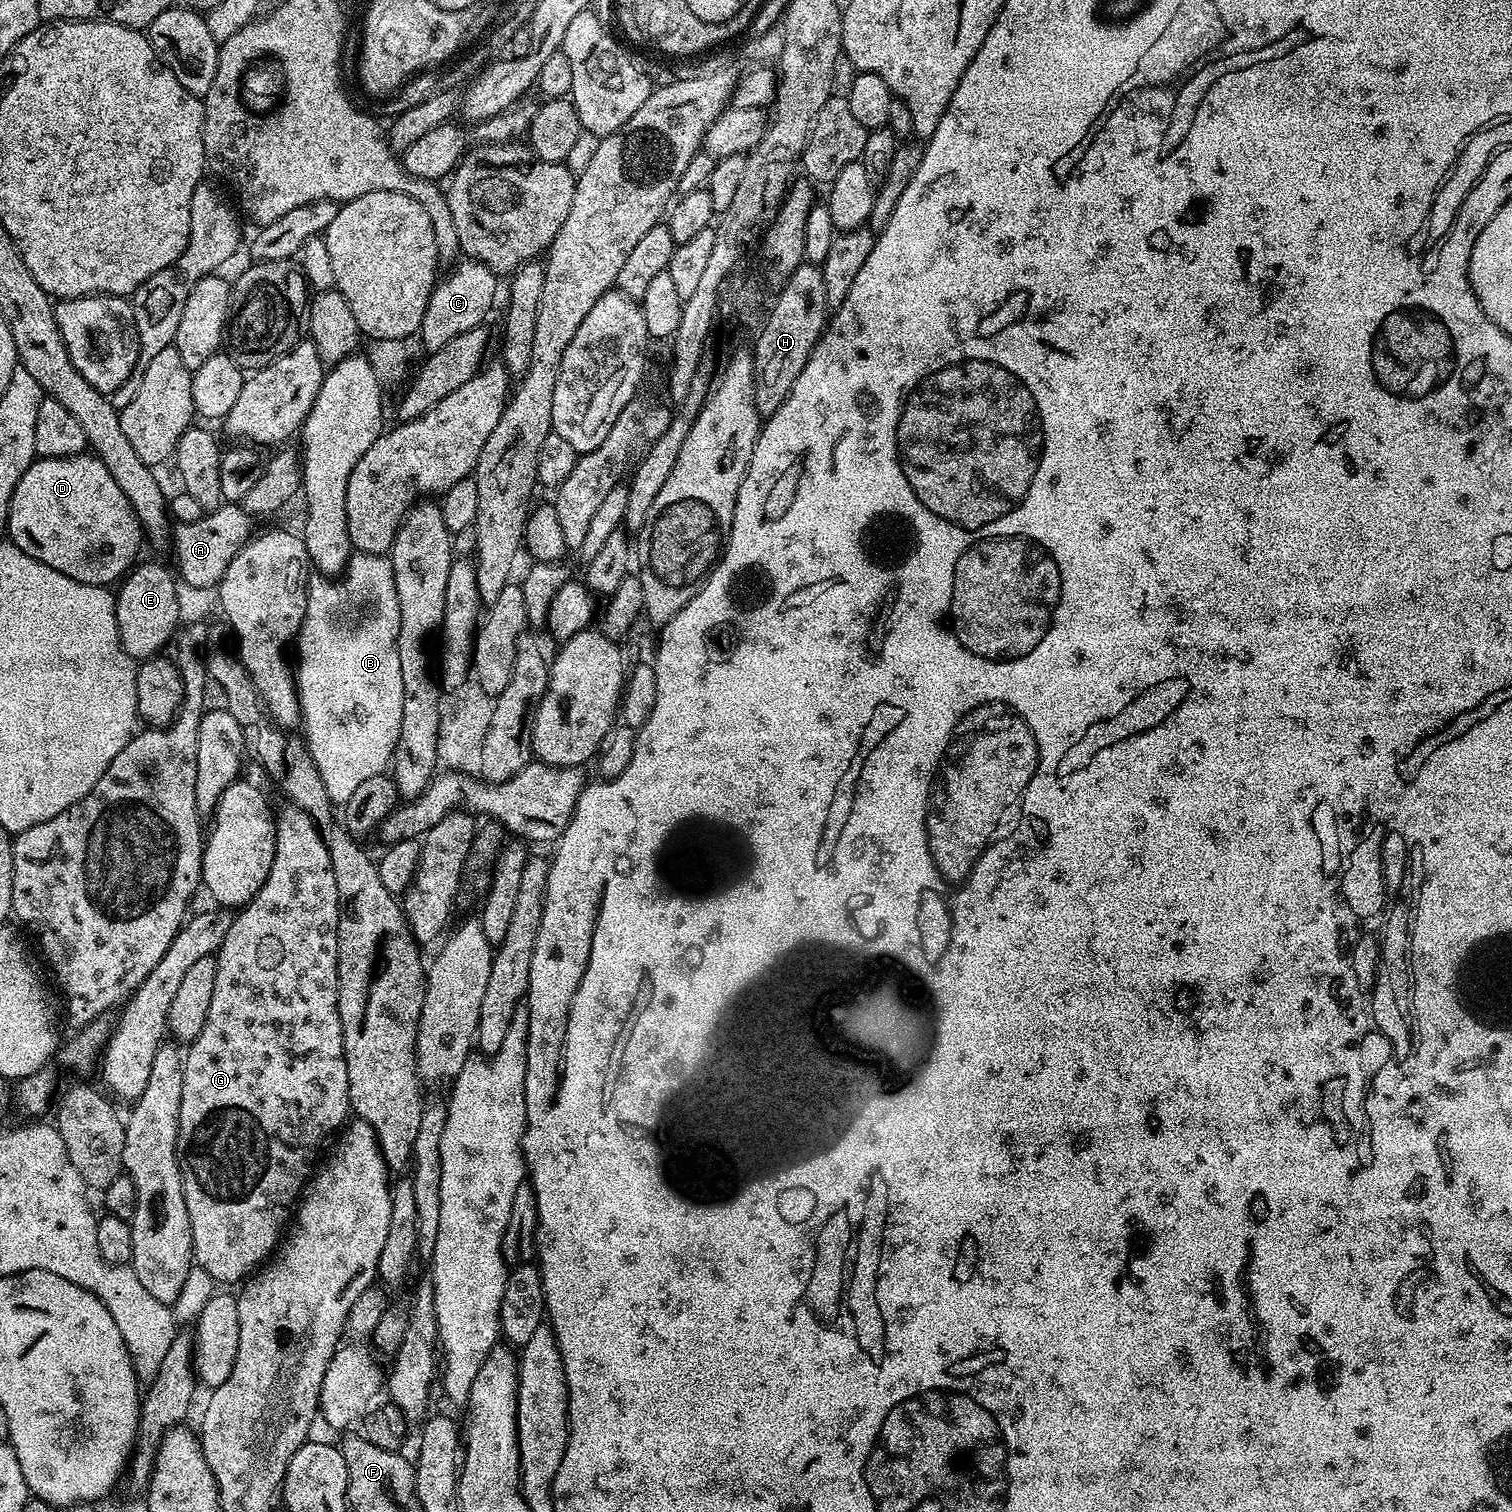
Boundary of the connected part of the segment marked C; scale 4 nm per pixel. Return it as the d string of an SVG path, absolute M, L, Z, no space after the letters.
M467 258L461 259L456 266L445 280L443 277L432 289L426 314L422 314L418 340L425 344L428 352L437 352L442 346L446 346L450 338L466 334L466 330L481 327L496 300L497 273L491 272L486 265L479 264L477 260Z

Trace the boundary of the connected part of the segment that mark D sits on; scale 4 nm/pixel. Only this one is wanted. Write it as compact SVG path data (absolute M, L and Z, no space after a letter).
M95 454L33 460L26 474L18 478L18 486L14 486L6 536L27 556L46 562L46 566L74 578L74 582L105 586L115 585L137 563L140 540L142 544L142 529L126 494L118 490L110 470Z

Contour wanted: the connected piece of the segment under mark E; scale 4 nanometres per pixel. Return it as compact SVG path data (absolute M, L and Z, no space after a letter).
M140 562L119 581L120 592L117 591L115 597L120 644L126 650L126 654L137 662L163 653L168 639L175 634L176 626L181 623L176 593L178 580L171 571L169 572L160 564Z

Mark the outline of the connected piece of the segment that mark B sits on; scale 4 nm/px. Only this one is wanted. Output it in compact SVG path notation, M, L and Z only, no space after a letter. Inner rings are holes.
M353 551L351 558L348 560L346 574L350 578L348 589L350 595L353 596L354 602L366 602L367 608L372 608L372 612L368 612L368 620L364 620L359 630L347 628L347 626L336 626L336 619L330 618L330 606L332 599L330 598L330 590L332 589L332 580L329 577L319 574L313 575L308 581L308 601L306 602L306 614L304 621L300 627L294 641L294 656L296 648L296 656L300 661L295 661L294 675L296 678L296 693L300 695L300 718L302 721L303 739L306 741L308 752L313 758L314 766L317 767L318 774L321 775L322 782L325 783L326 790L329 792L329 798L333 805L343 806L350 798L350 794L354 794L354 790L358 790L358 786L362 786L362 782L366 782L366 778L374 778L375 776L385 775L389 771L392 764L392 754L396 751L396 743L398 742L398 734L400 733L400 723L402 722L402 702L404 695L402 694L402 670L400 669L400 658L396 650L396 642L400 631L400 615L398 614L398 586L394 586L394 570L392 569L391 559L387 555L379 556L378 554L366 554L365 552Z

